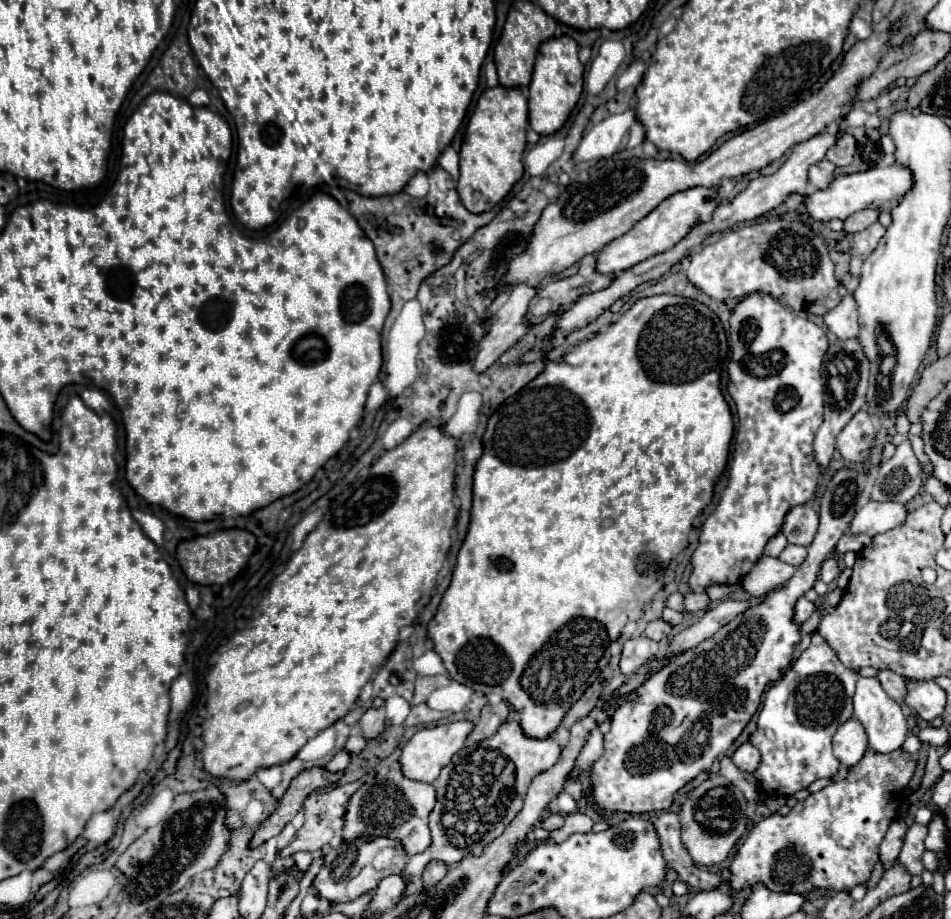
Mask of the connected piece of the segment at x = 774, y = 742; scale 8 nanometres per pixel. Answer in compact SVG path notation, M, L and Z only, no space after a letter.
M815 631L807 651L769 687L757 717L757 729L749 737L749 743L761 753L761 765L753 775L763 793L789 797L809 783L837 773L841 763L831 751L831 737L853 713L851 697L857 677L857 671L847 669Z

